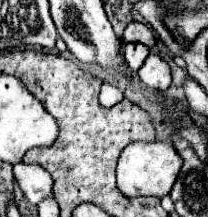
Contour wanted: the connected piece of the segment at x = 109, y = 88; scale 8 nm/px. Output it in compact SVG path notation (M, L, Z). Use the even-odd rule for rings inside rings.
M103 83L103 89L99 93L99 101L103 107L113 107L119 101L123 101L123 91L113 83Z

